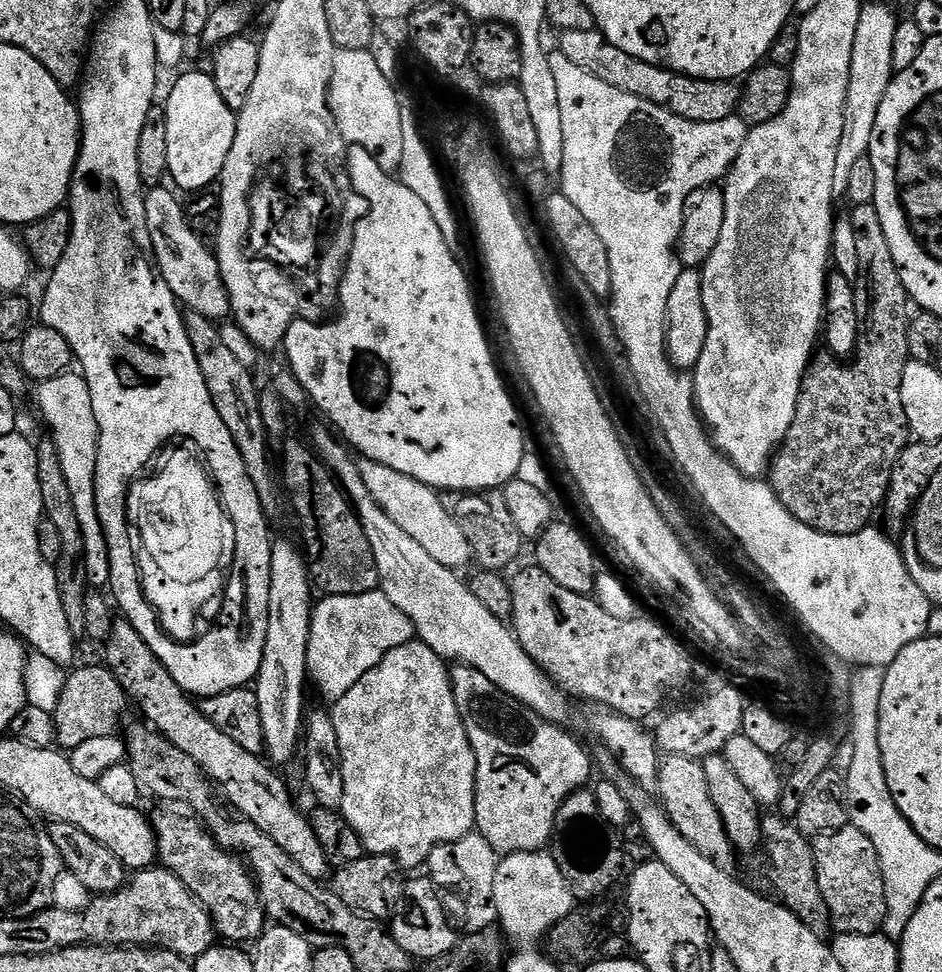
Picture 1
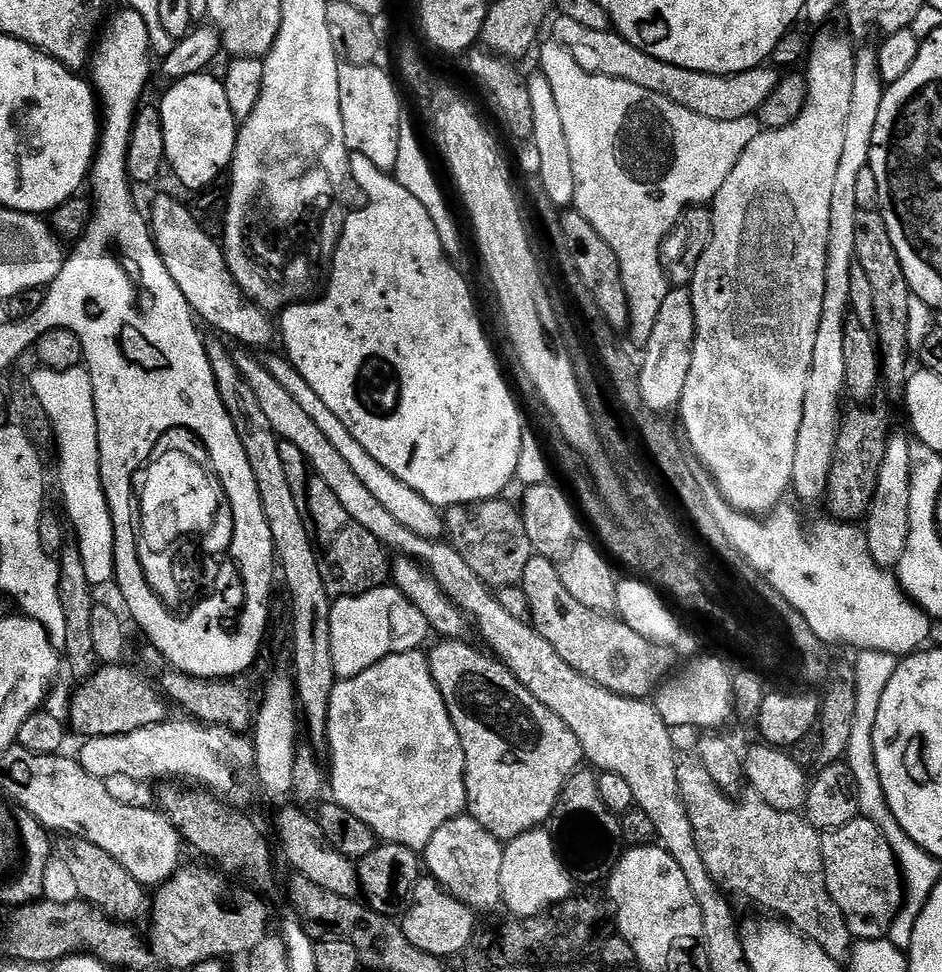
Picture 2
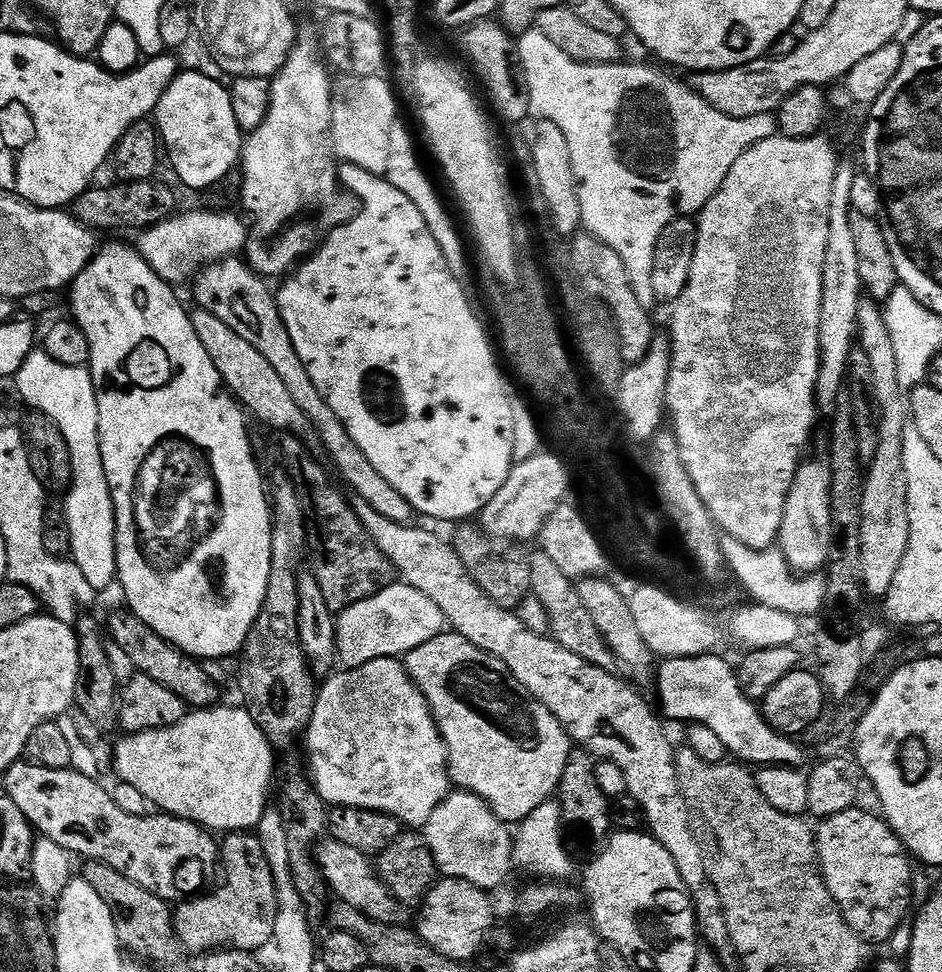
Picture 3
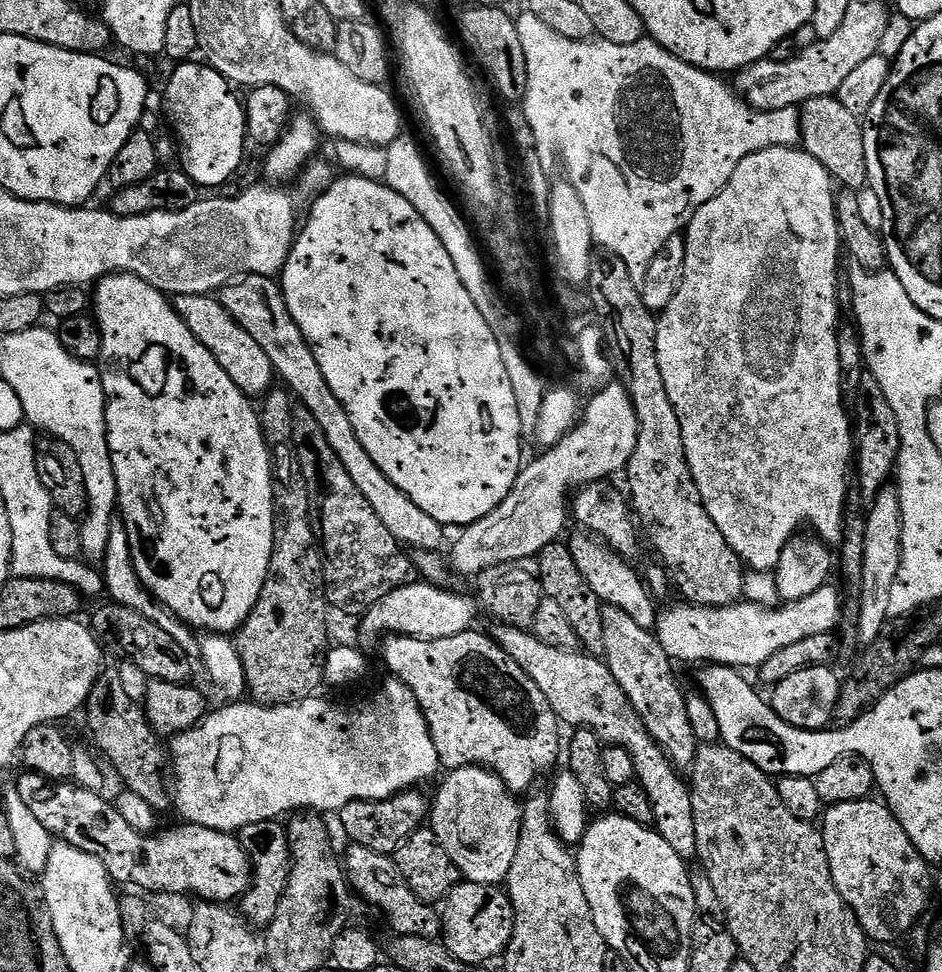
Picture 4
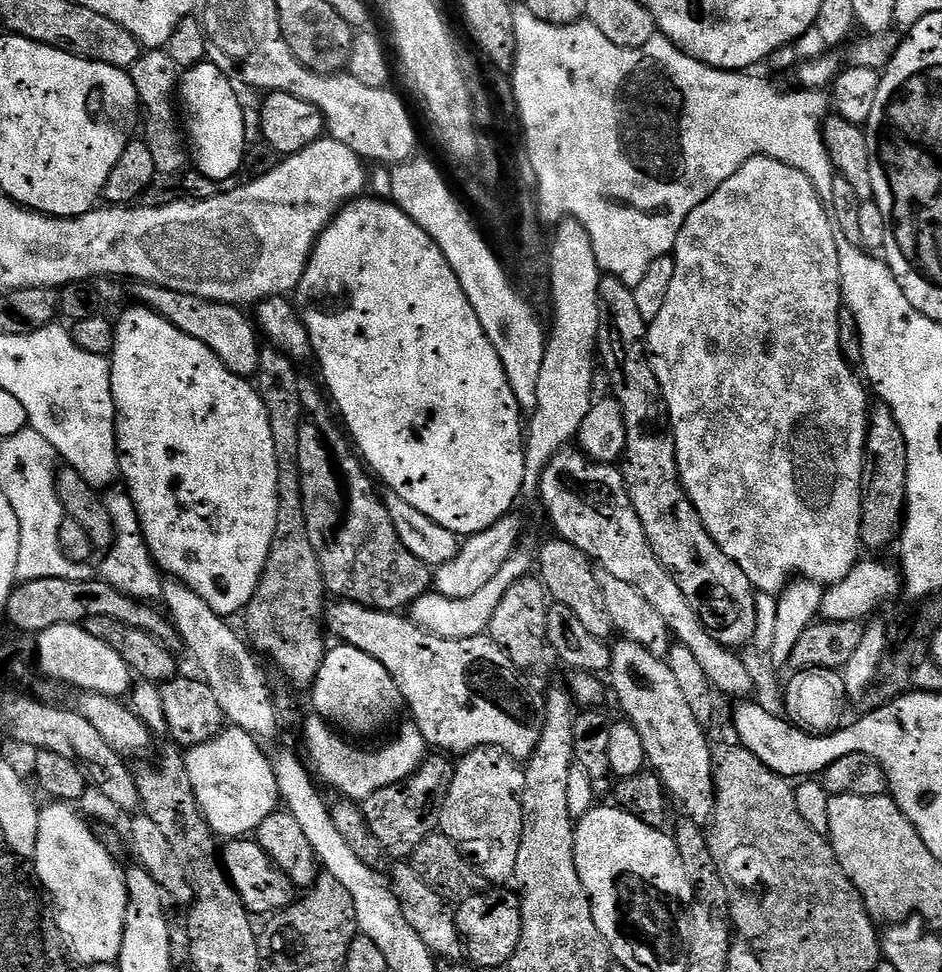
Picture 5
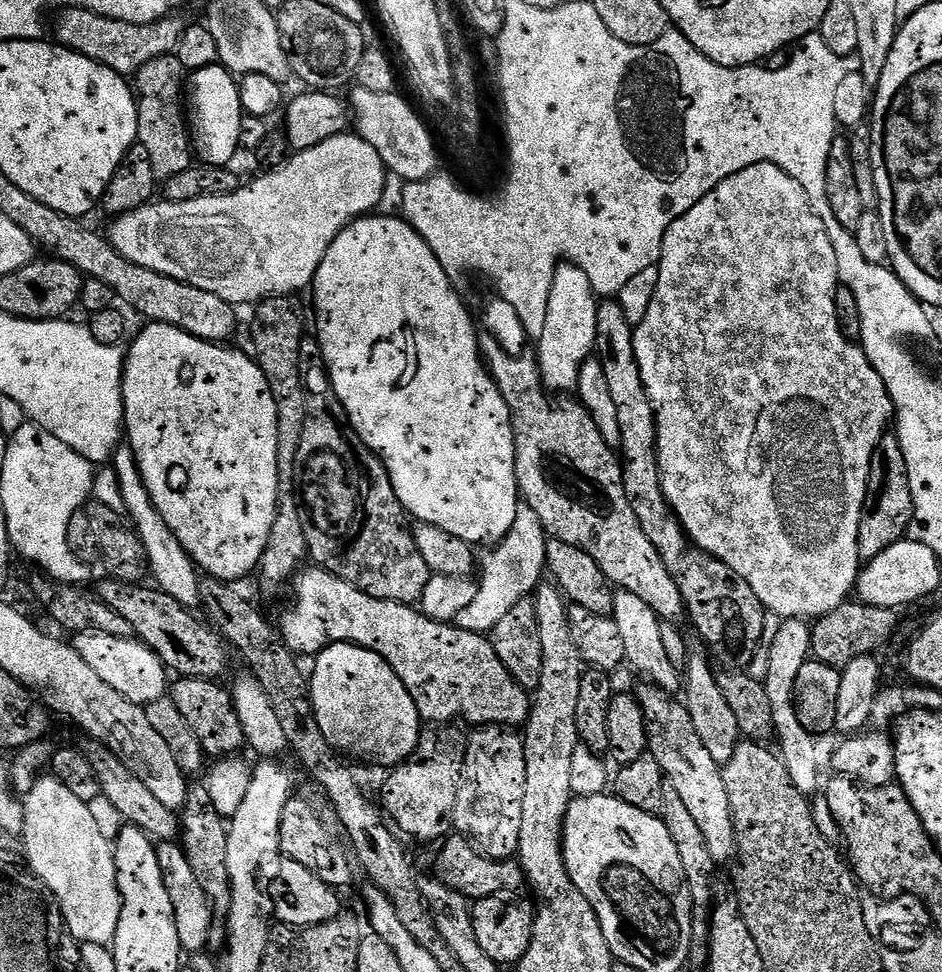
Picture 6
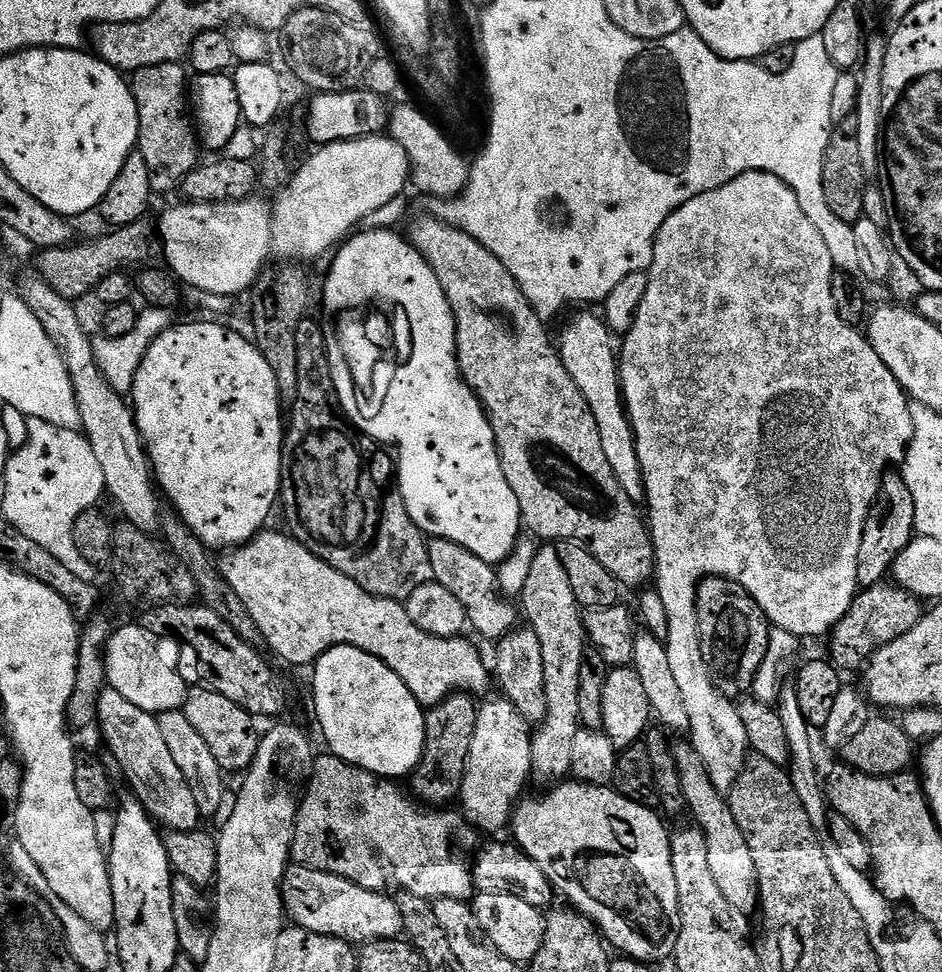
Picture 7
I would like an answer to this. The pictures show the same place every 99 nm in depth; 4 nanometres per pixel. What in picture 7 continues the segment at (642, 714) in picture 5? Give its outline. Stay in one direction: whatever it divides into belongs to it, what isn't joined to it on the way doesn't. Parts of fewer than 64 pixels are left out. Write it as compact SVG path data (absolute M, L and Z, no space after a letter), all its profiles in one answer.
M677 743L672 749L676 765L680 771L682 794L687 811L692 811L695 827L706 838L706 854L710 858L710 870L718 882L718 890L722 890L726 900L737 913L756 912L760 902L758 886L758 870L754 866L754 854L750 846L746 846L746 838L742 830L738 830L738 822L734 822L732 807L728 805L725 793L716 789L706 774L706 766L702 766L702 758L692 749L691 743Z

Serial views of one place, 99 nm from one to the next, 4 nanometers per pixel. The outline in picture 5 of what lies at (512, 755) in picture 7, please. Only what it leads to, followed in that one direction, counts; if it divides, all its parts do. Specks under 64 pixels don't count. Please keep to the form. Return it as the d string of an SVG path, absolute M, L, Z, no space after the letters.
M473 748L463 753L461 764L455 765L456 773L450 782L450 790L446 794L446 802L442 806L439 831L454 846L465 860L471 860L476 871L489 882L508 882L515 877L518 862L518 846L522 842L522 802L520 795L524 793L524 768L521 761L516 760L501 748Z

